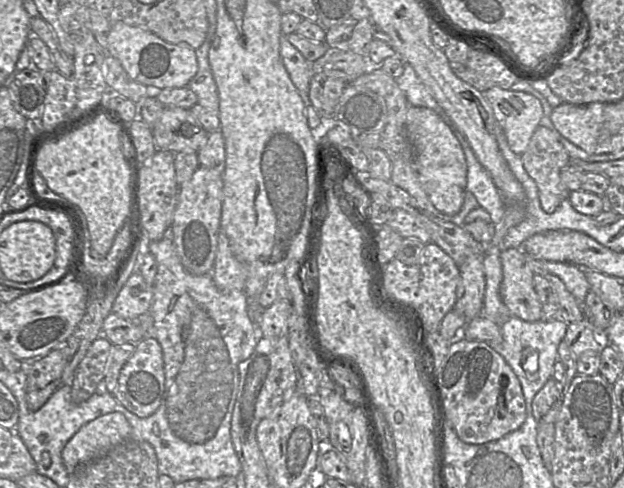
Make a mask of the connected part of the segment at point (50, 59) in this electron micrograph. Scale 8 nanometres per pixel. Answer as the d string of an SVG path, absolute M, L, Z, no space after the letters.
M33 16L30 32L30 38L17 61L16 70L57 70L64 77L70 77L74 71L72 57L63 50L49 23L39 16Z

